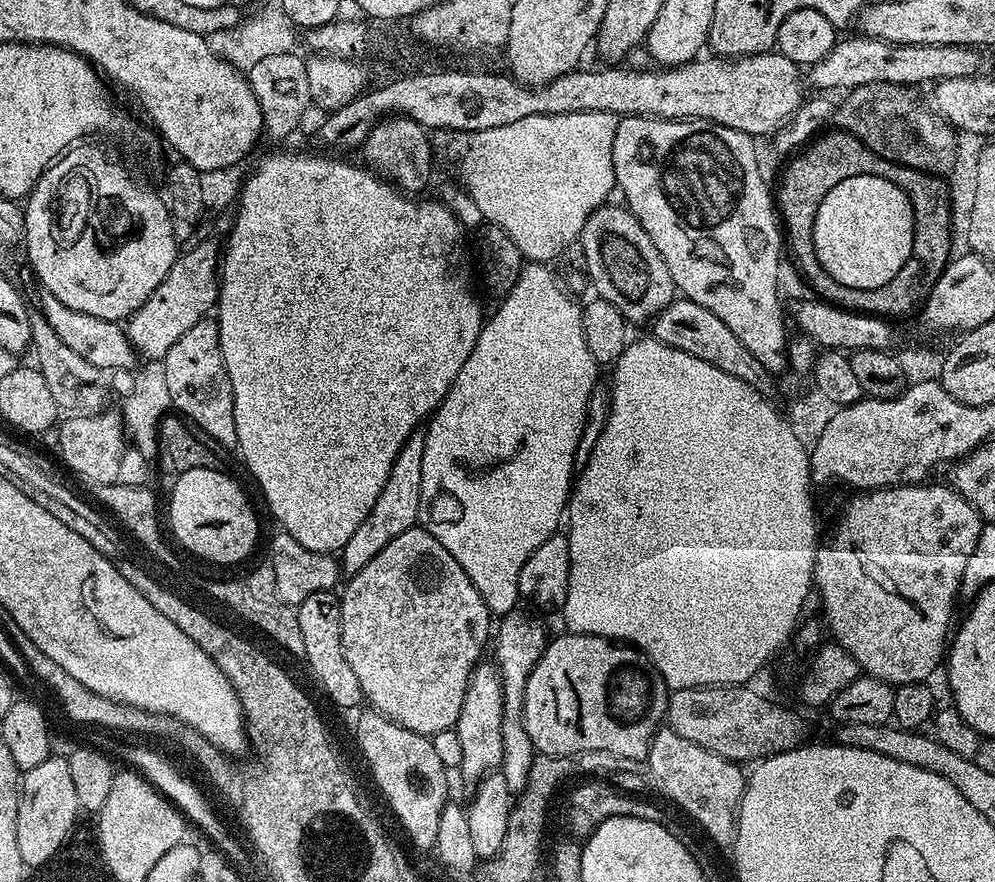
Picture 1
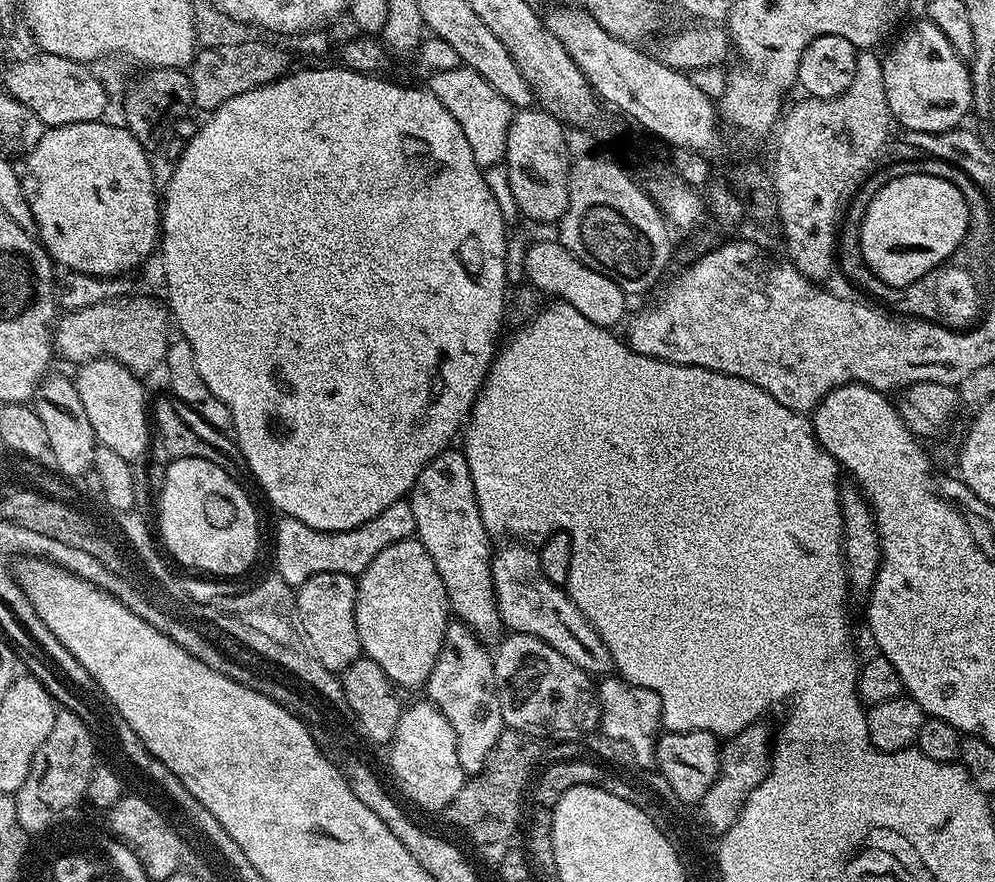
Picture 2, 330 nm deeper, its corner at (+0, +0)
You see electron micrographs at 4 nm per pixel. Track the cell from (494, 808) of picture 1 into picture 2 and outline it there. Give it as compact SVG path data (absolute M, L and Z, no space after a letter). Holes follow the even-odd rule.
M450 446L438 454L438 458L426 462L406 499L414 514L415 539L420 540L430 558L434 558L438 578L442 578L442 586L446 586L448 607L455 617L446 626L438 662L434 662L434 670L430 670L427 699L446 714L446 722L450 722L450 730L456 735L458 762L462 762L465 777L473 778L480 775L488 755L506 729L498 706L493 653L489 649L487 652L480 641L496 642L502 636L492 585L494 544L480 517L474 478L470 478L470 466L459 447Z

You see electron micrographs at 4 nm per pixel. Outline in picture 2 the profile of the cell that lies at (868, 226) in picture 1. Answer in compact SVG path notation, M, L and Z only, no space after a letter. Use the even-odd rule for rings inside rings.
M925 172L893 175L866 206L860 227L860 249L866 266L888 288L905 288L934 270L966 238L970 210L954 182Z

